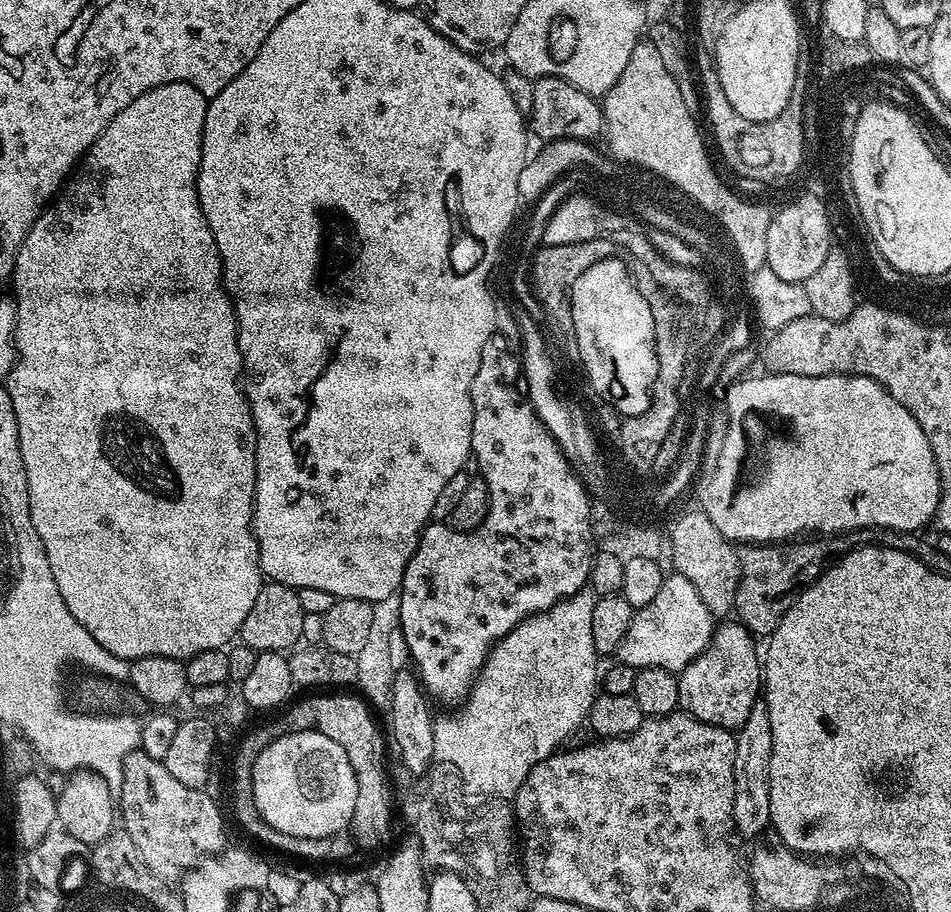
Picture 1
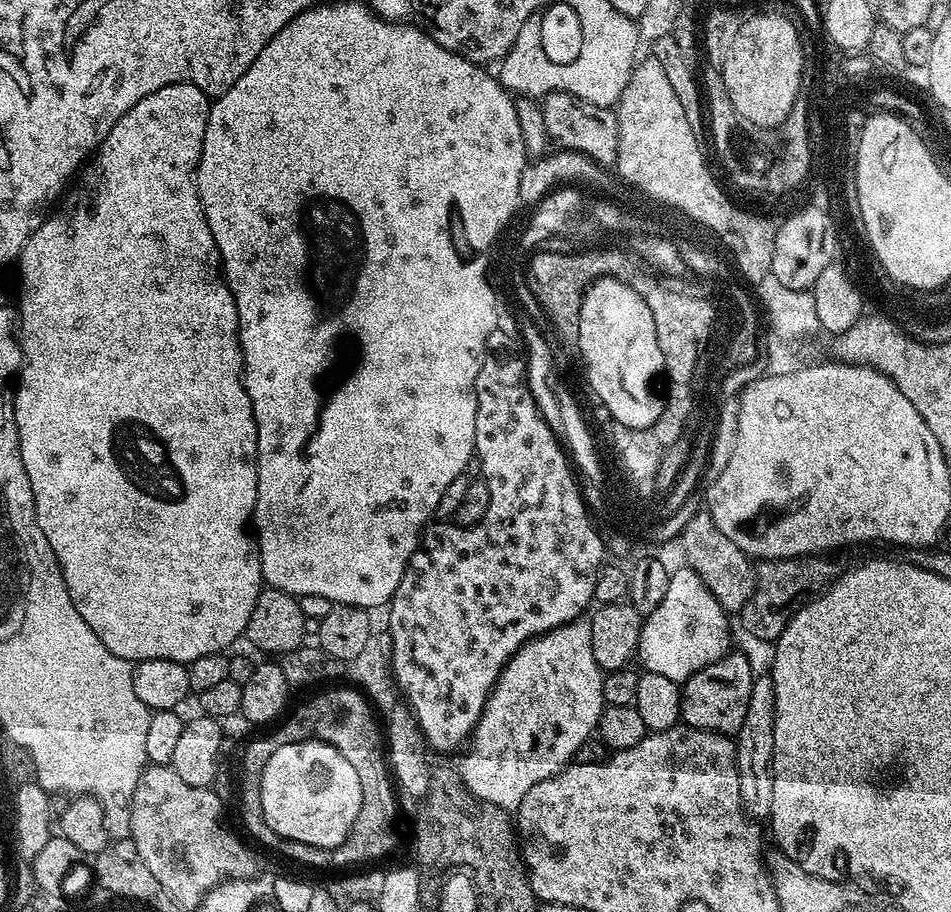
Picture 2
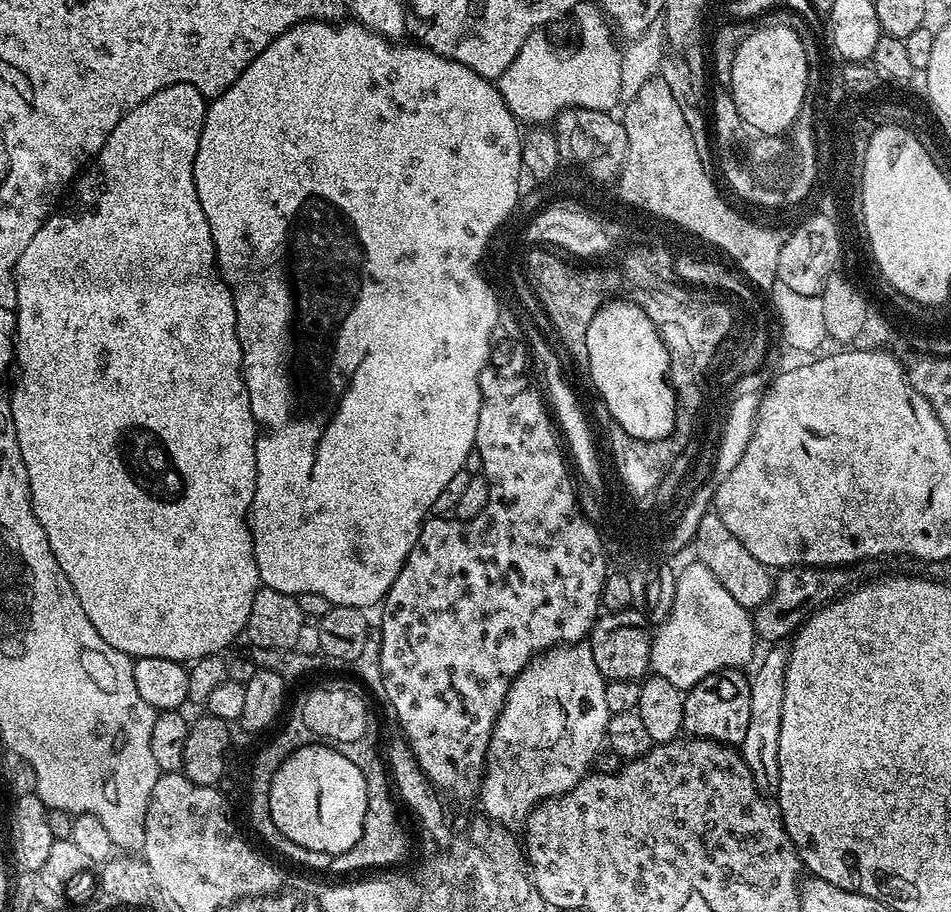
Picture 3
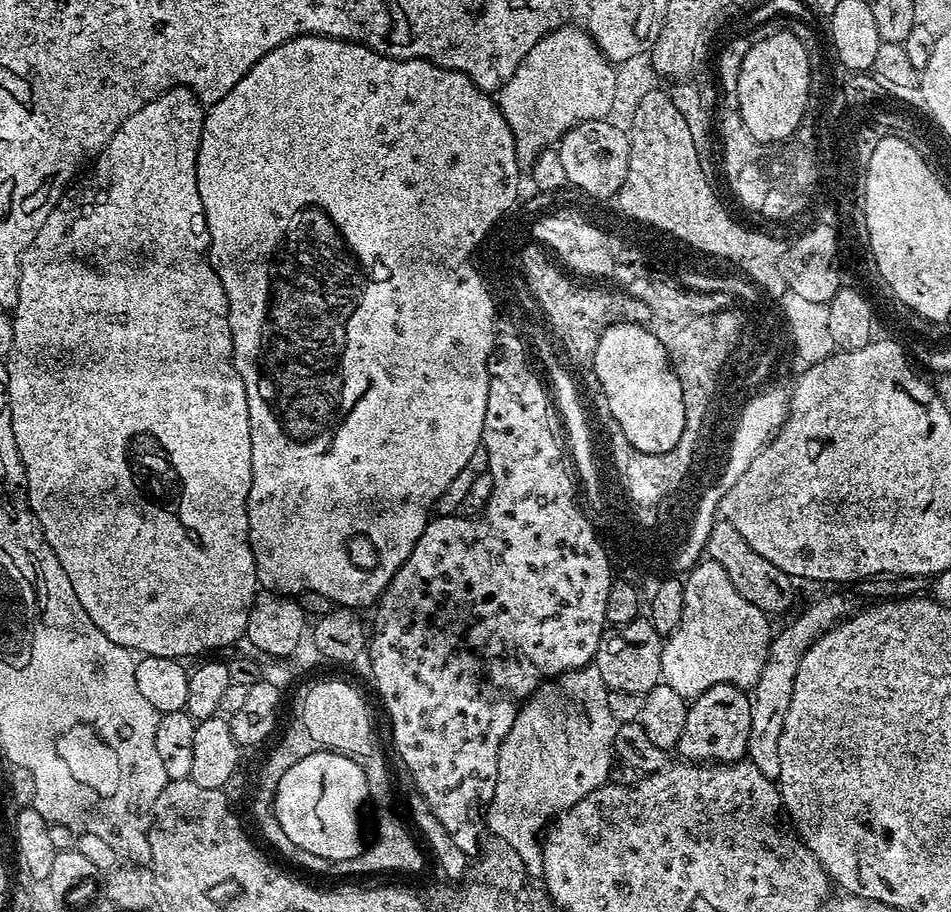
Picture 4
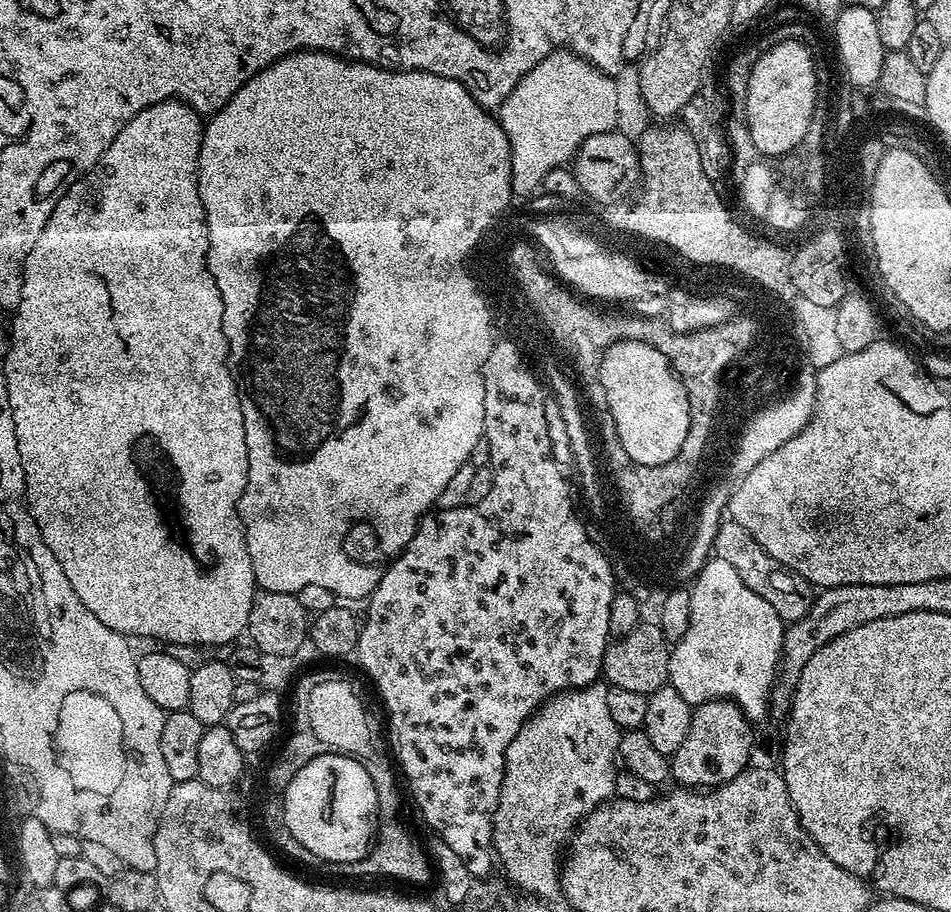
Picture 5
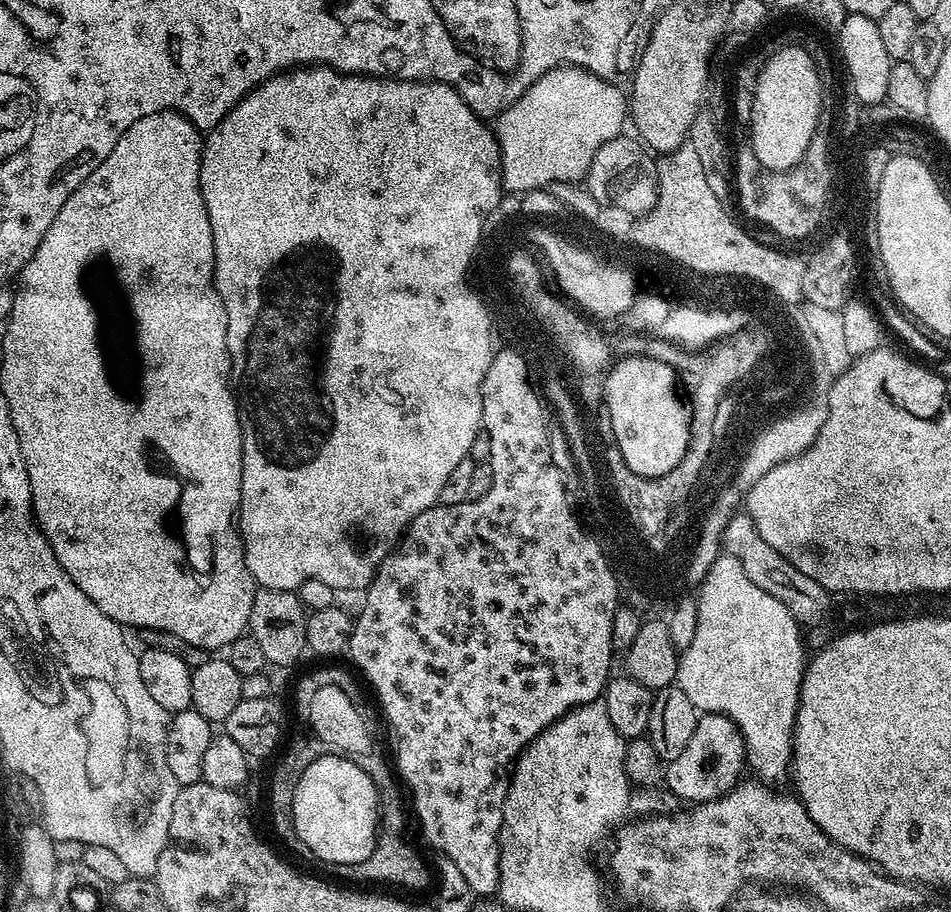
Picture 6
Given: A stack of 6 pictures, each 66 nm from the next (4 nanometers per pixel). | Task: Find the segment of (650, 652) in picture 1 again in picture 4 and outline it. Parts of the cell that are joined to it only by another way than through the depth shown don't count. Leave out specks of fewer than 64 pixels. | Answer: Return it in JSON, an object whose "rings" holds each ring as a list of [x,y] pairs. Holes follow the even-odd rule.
{"rings":[[[701,559],[687,570],[683,582],[682,618],[664,640],[662,650],[663,683],[668,684],[670,690],[678,690],[678,694],[682,694],[689,702],[715,684],[733,684],[750,690],[758,682],[758,674],[762,674],[762,666],[768,657],[768,645],[771,644],[774,635],[774,628],[768,625],[769,613],[758,610],[754,602],[742,598],[742,594],[734,590],[734,582],[726,578],[726,570],[722,570],[722,566],[718,566],[718,562],[713,560]]]}

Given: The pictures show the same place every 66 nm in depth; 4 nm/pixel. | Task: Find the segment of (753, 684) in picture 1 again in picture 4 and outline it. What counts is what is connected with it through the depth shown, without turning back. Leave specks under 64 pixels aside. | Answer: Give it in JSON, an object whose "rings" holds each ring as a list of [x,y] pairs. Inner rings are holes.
{"rings":[[[715,684],[702,694],[698,694],[689,703],[686,714],[686,726],[682,730],[682,738],[676,743],[675,751],[681,752],[688,762],[731,762],[745,759],[750,742],[750,706],[751,695],[745,689],[733,684]]]}

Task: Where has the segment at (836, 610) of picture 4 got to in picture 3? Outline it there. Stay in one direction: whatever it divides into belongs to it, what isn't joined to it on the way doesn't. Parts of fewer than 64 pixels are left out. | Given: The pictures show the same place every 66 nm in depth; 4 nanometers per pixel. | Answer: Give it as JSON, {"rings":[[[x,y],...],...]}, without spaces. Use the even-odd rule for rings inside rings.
{"rings":[[[772,646],[750,672],[750,722],[746,726],[746,738],[738,746],[746,766],[761,793],[775,793],[778,786],[778,733],[782,731],[782,694],[786,682],[788,648]]]}

